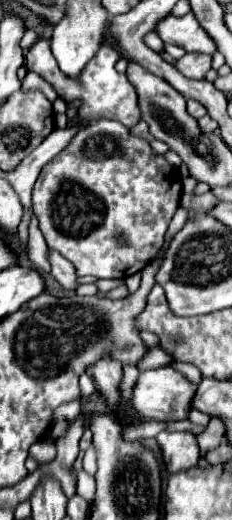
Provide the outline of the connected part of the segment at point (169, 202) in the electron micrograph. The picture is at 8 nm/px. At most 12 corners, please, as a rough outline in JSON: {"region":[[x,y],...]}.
{"region":[[120,122],[42,168],[32,210],[78,276],[160,252],[178,168]]}

